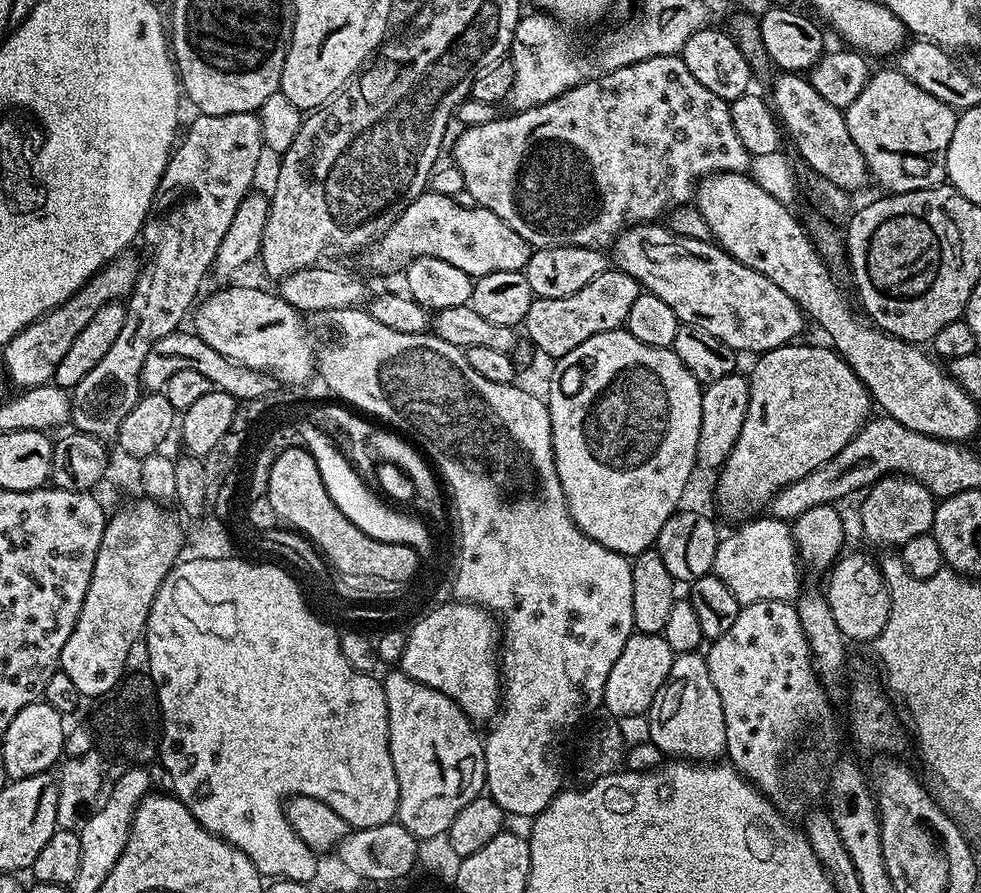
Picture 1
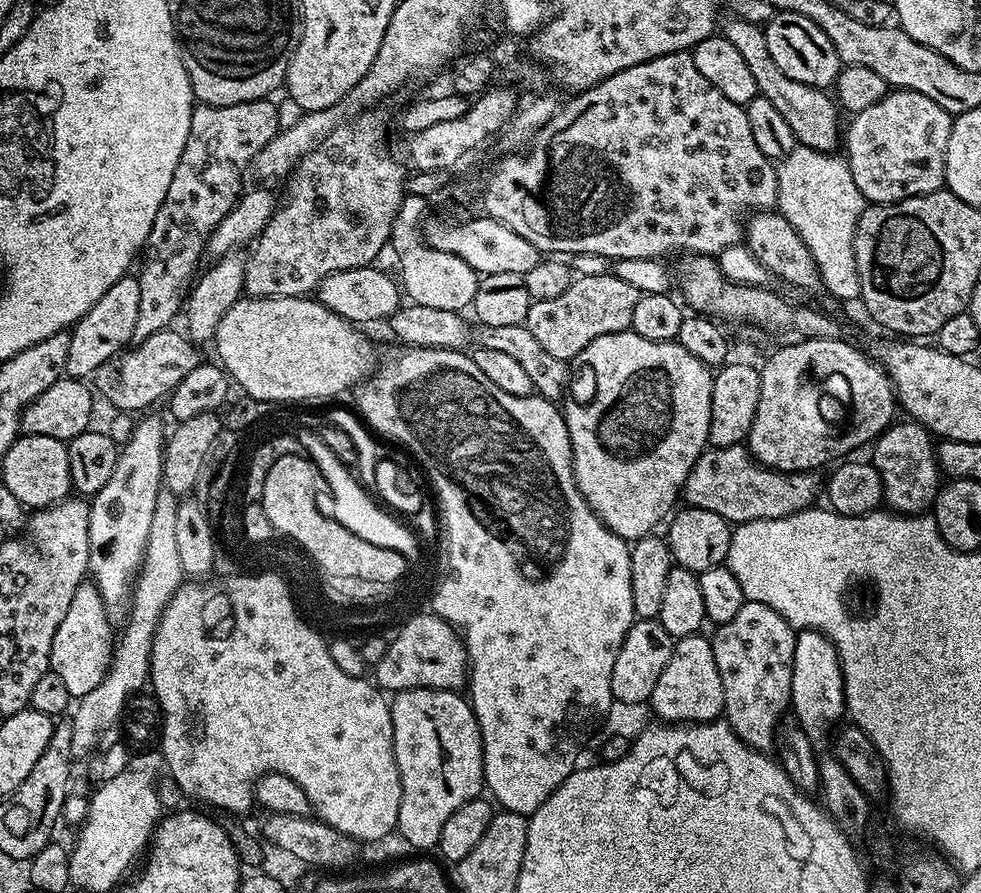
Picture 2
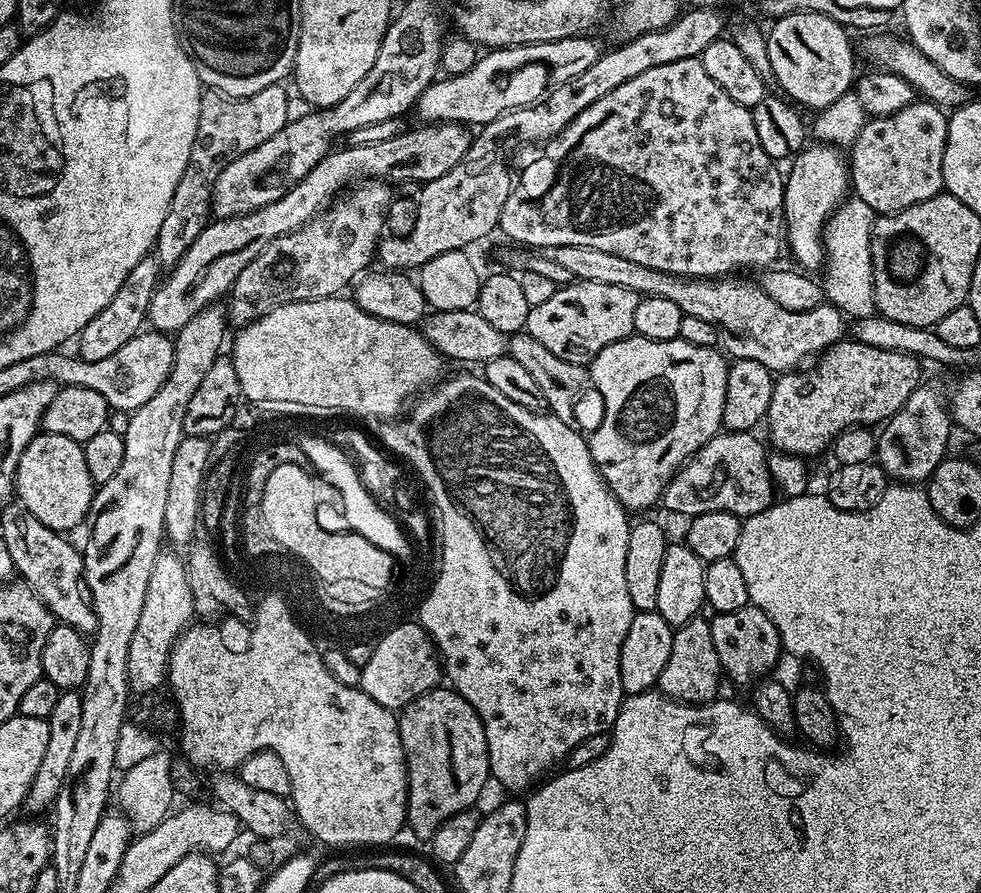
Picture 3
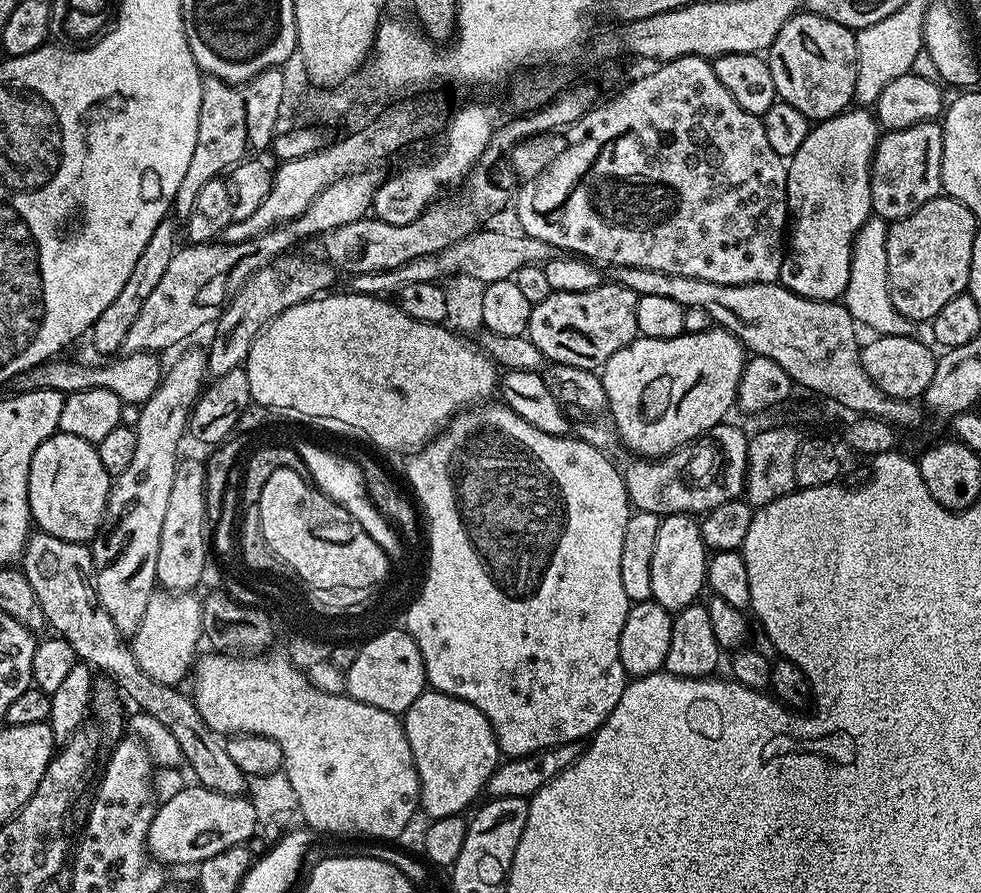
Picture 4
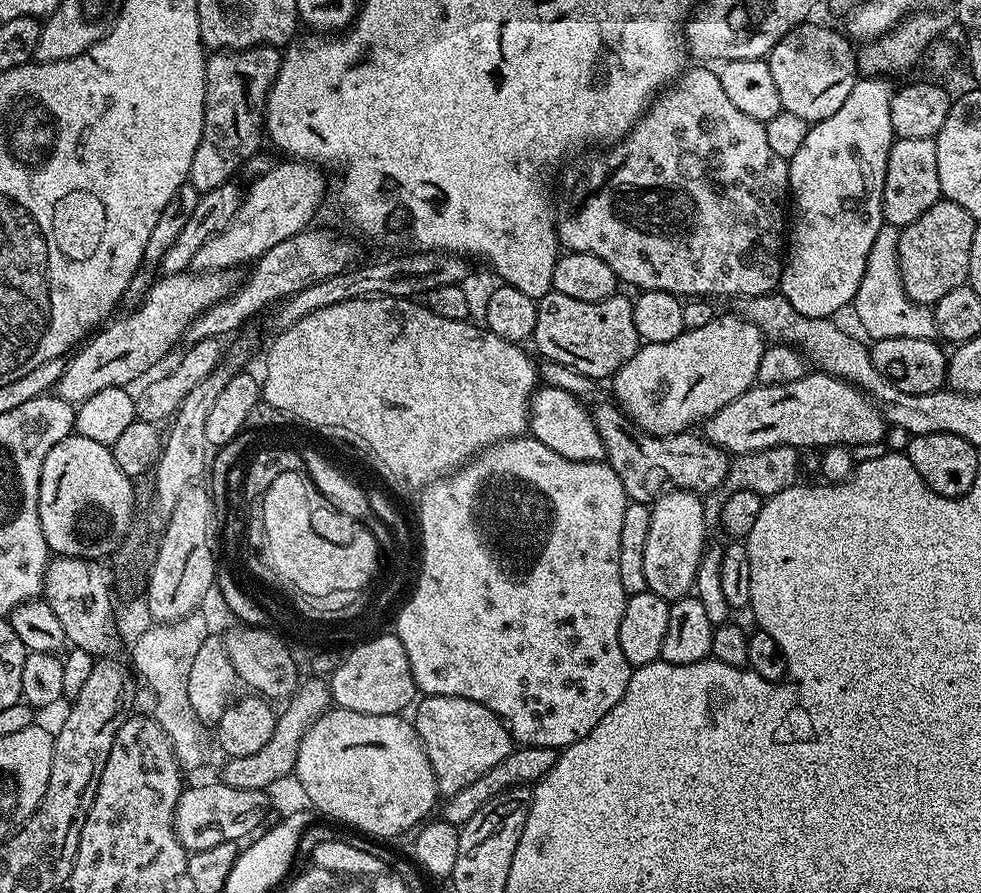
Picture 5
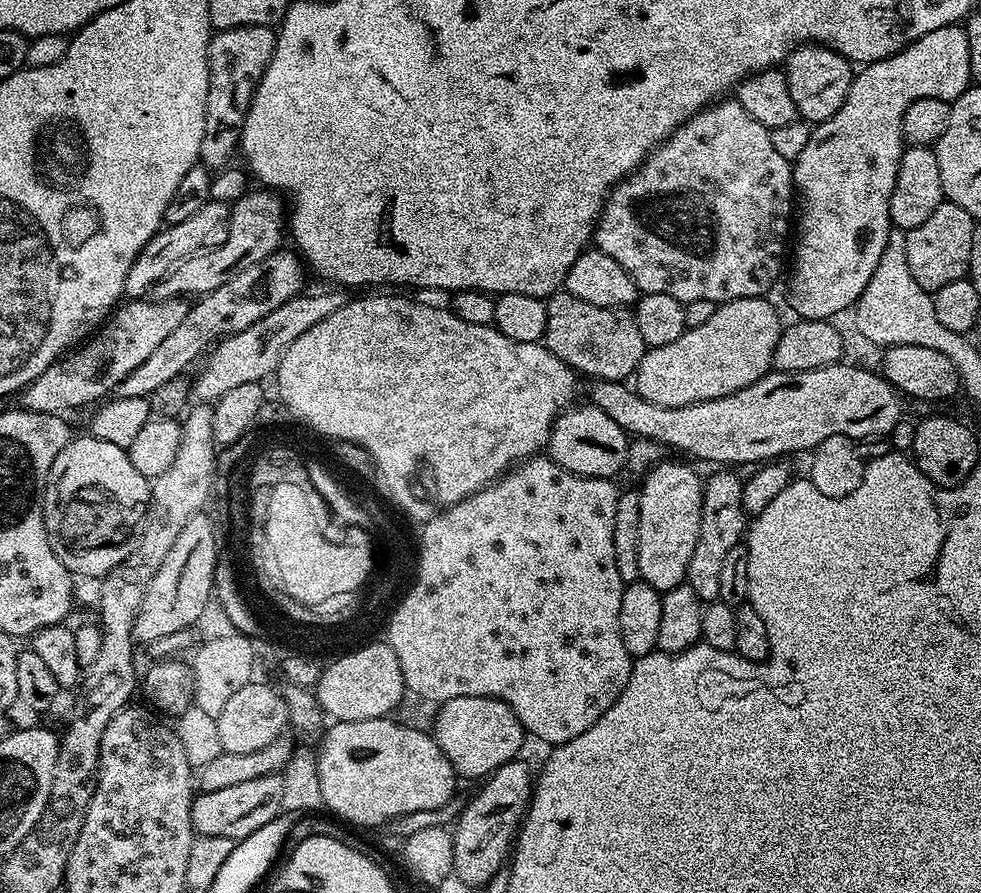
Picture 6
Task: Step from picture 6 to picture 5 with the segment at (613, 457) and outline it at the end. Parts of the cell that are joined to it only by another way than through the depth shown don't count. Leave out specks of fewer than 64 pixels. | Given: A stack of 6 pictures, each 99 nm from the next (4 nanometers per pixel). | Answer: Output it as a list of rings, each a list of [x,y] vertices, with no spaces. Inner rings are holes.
[[[540,386],[528,402],[528,432],[531,439],[542,442],[554,454],[567,460],[600,462],[606,453],[593,415],[579,404],[573,393],[555,386]]]

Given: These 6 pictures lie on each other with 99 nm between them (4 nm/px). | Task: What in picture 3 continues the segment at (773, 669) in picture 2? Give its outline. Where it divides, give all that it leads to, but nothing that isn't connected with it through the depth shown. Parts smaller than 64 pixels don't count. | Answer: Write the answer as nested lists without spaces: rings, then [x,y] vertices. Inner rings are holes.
[[[751,606],[733,612],[717,612],[711,617],[712,633],[714,634],[714,650],[718,650],[718,662],[721,673],[728,676],[736,684],[755,685],[756,681],[767,677],[768,672],[782,657],[780,635],[766,618],[761,608]]]

